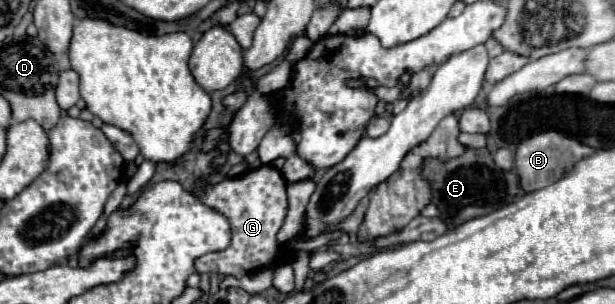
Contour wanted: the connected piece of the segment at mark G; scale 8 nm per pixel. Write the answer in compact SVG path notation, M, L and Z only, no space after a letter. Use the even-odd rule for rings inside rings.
M260 167L256 171L248 171L242 177L224 179L220 183L204 183L198 181L196 195L216 211L228 217L232 227L232 243L226 251L204 255L196 259L198 273L224 273L236 279L258 271L270 263L280 263L284 259L280 245L276 241L276 233L284 223L288 197L286 197L286 181L282 173L274 167Z

